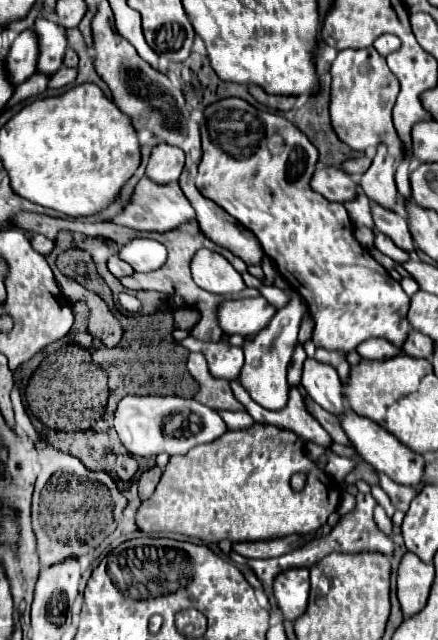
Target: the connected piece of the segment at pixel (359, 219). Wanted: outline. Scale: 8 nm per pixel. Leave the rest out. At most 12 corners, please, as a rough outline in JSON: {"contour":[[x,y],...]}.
{"contour":[[360,194],[342,202],[354,226],[374,228],[370,200]]}

